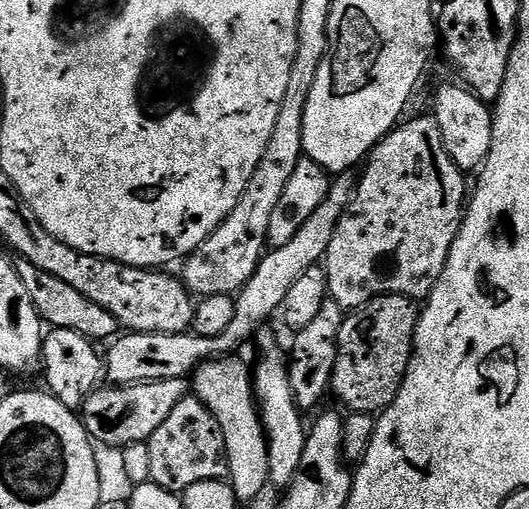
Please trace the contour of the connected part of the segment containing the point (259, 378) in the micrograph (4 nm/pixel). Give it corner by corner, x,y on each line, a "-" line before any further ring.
267,328
258,329
255,342
261,349
261,359
251,370
253,392
257,396
257,409
261,412
261,423
265,429
267,440
267,456
269,457
269,486
287,488
297,474
299,460
303,457
307,422
304,422
302,411
297,404
289,379
289,360
286,351
281,351
277,338

